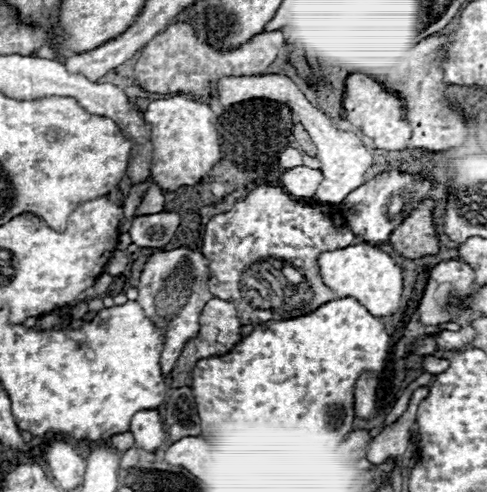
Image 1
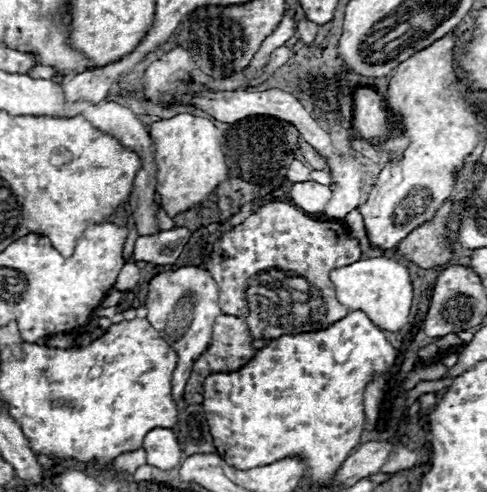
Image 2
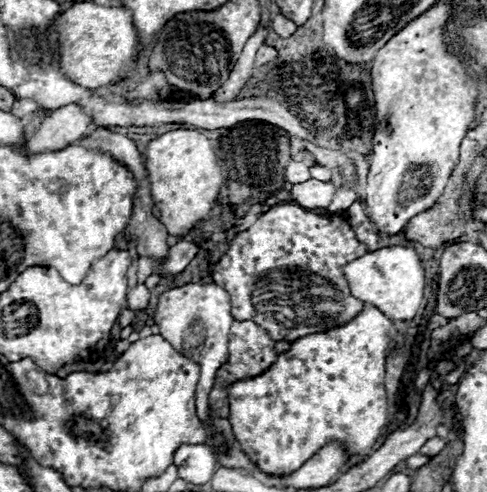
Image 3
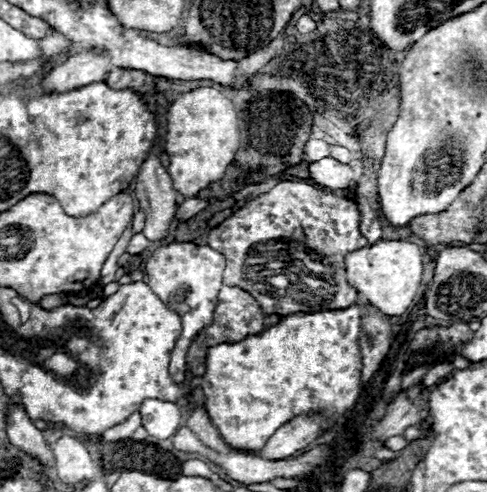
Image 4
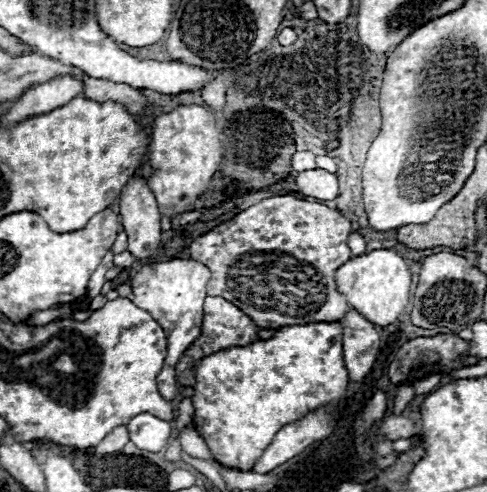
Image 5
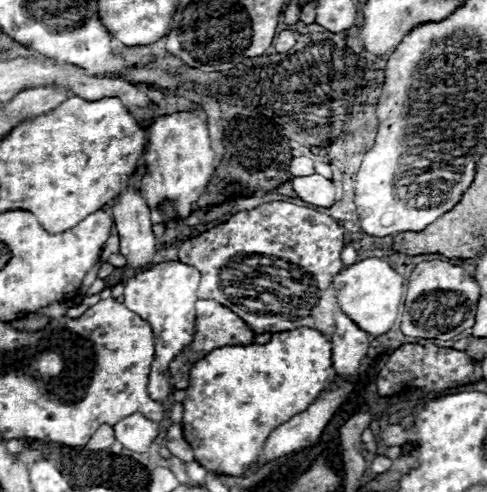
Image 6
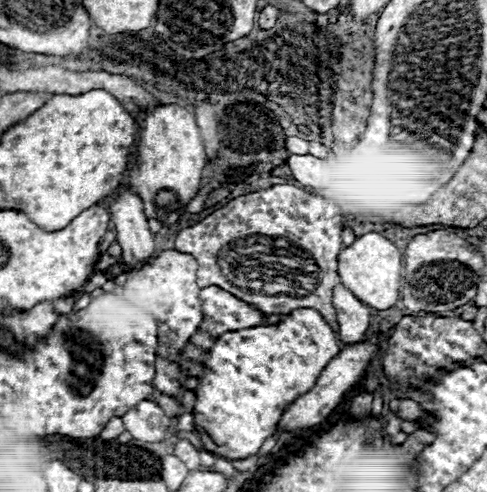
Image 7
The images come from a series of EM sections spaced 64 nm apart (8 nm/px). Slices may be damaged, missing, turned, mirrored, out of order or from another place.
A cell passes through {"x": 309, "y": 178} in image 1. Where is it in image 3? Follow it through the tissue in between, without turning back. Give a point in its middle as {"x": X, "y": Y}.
{"x": 311, "y": 194}

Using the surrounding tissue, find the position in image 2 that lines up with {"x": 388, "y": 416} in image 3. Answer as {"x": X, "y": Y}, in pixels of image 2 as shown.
{"x": 362, "y": 427}

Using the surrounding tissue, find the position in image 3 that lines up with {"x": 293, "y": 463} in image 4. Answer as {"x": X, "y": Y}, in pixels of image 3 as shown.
{"x": 335, "y": 483}

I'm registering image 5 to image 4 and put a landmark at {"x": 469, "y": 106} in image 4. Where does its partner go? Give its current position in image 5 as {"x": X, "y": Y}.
{"x": 452, "y": 114}

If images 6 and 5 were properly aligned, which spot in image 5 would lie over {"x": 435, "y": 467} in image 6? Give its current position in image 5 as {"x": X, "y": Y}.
{"x": 449, "y": 458}

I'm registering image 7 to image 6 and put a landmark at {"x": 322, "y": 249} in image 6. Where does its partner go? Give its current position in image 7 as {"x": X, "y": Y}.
{"x": 320, "y": 227}

